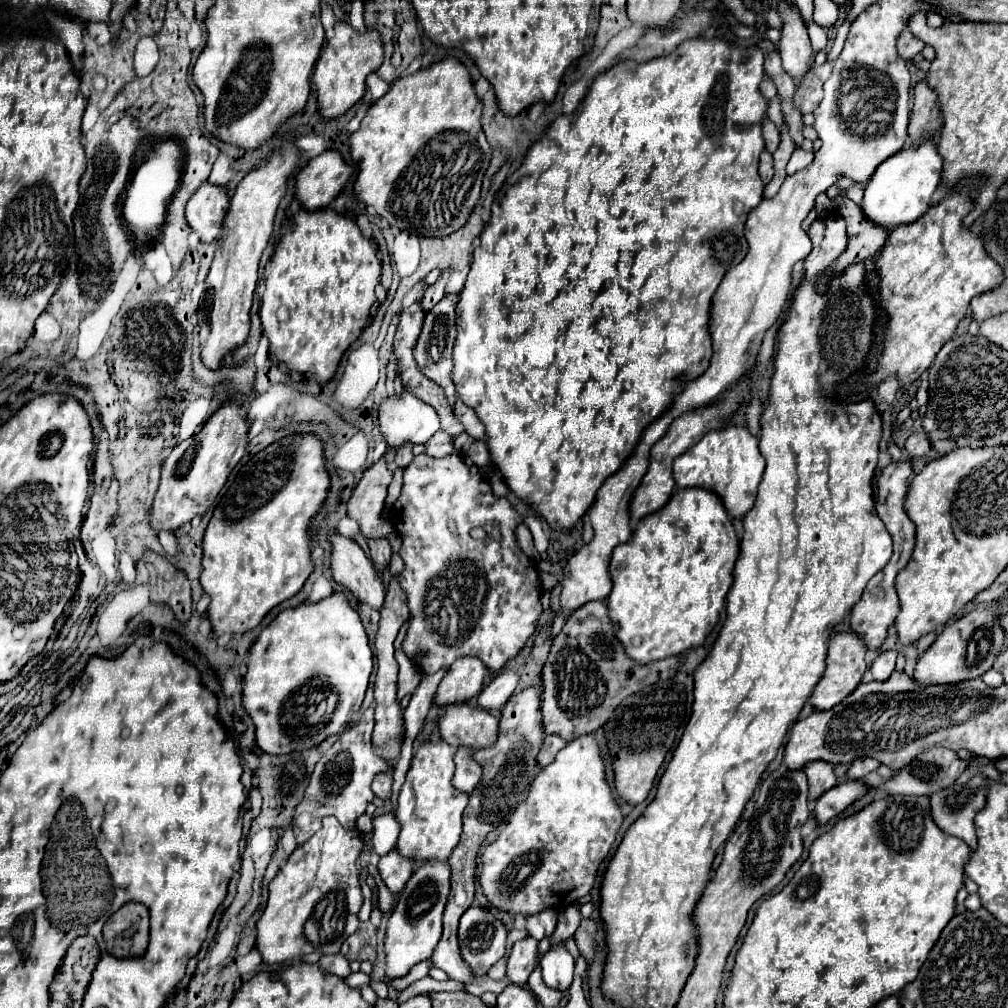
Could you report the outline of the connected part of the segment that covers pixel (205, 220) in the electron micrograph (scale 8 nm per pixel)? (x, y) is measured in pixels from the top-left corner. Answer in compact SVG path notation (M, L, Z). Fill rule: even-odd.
M206 181L190 197L186 205L186 219L190 227L200 235L200 239L210 243L218 239L228 207L230 207L228 191L222 191L222 187L214 187L214 183Z

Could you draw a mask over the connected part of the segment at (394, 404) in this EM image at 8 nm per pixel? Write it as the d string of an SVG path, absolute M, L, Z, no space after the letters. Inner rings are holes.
M404 391L400 397L388 397L380 405L380 431L390 447L400 447L402 443L426 443L440 429L440 415L426 403L422 403L412 393Z

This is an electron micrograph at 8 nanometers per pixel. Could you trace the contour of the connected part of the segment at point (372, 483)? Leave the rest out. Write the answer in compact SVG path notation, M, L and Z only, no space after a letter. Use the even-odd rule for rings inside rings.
M382 455L364 471L348 501L348 515L358 521L364 537L388 537L394 531L392 525L380 519L392 475L394 473L386 467L386 457Z

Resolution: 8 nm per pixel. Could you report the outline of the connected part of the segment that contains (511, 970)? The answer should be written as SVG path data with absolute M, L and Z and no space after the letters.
M530 935L516 941L510 957L508 957L508 969L506 975L512 983L526 983L530 973L538 965L538 941L534 941Z

